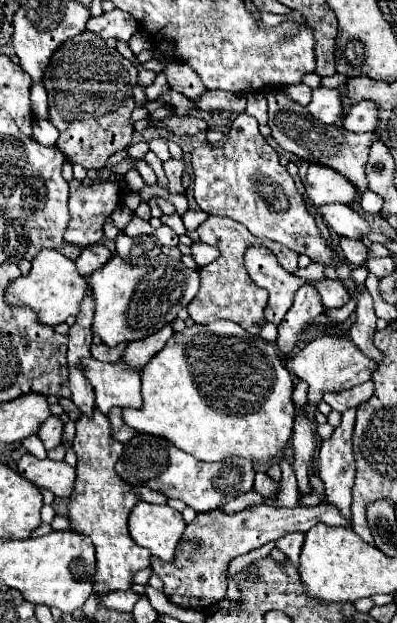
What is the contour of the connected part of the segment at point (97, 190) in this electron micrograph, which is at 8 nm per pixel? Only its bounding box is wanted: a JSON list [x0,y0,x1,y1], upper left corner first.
[63,179,125,247]

